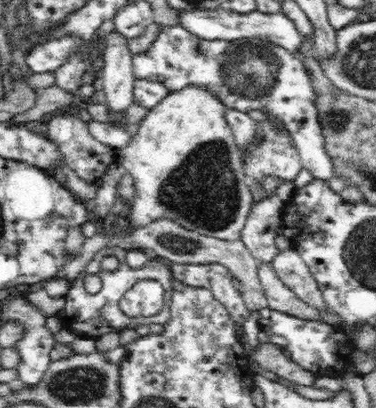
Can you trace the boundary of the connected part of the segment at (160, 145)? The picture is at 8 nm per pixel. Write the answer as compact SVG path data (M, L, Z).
M189 84L180 90L171 91L170 94L167 94L156 106L149 109L149 113L134 127L135 135L133 140L127 145L127 148L124 148L125 150L119 150L119 164L134 178L134 186L136 188L136 197L131 203L132 207L129 217L131 225L134 228L143 227L143 224L155 220L157 216L168 216L179 222L181 227L196 231L207 237L223 240L225 242L241 240L247 217L250 215L251 193L249 192L247 180L244 175L241 148L236 143L233 129L231 129L231 125L229 125L229 121L227 121L227 112L229 112L229 107L227 107L223 101L219 100L215 93L211 93L211 91L205 89L205 87Z

